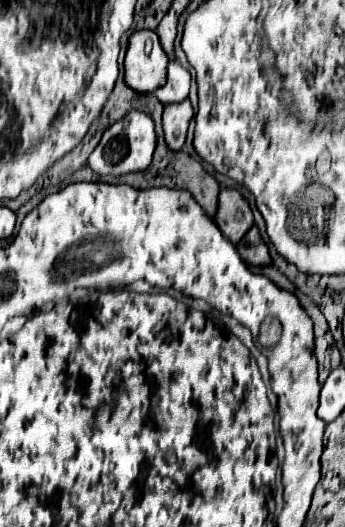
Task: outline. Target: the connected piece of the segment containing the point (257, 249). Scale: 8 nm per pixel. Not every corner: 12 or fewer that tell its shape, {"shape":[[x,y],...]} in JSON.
{"shape":[[257,226],[237,246],[241,258],[251,266],[271,262],[269,248]]}

